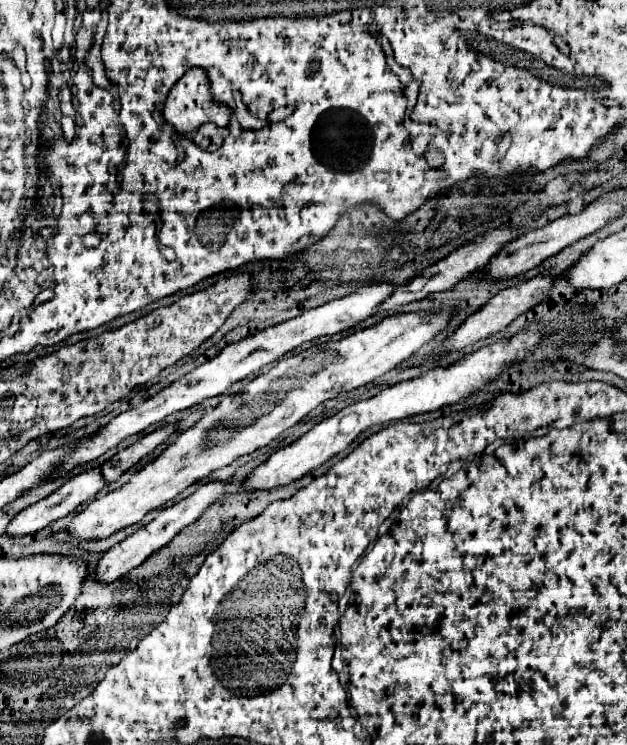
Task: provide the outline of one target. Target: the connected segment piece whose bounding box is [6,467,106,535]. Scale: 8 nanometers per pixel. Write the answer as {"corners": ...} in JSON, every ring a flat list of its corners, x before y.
{"corners":[[92,467,92,469,88,469,88,471,82,471,82,473,74,475,74,477,70,477,60,489,56,489,54,493,50,493,46,499,42,499,42,501,38,501,38,503,34,503,34,505,26,507,24,511,20,511,20,513,12,519,12,523,6,527,6,535,28,535,28,533,36,533,36,531,48,527,50,523,68,517,68,515,74,513,82,503,94,499,96,493,98,493,104,485,106,485,106,479,104,479,100,467]]}

